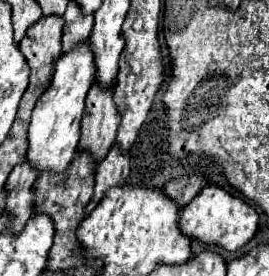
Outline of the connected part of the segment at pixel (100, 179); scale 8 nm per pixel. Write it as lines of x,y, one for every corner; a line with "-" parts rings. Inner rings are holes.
112,146
106,160
96,168
94,198
86,206
86,216
102,202
102,198
112,186
124,186
128,174
130,174
130,156
120,156
120,152
116,152
116,146

